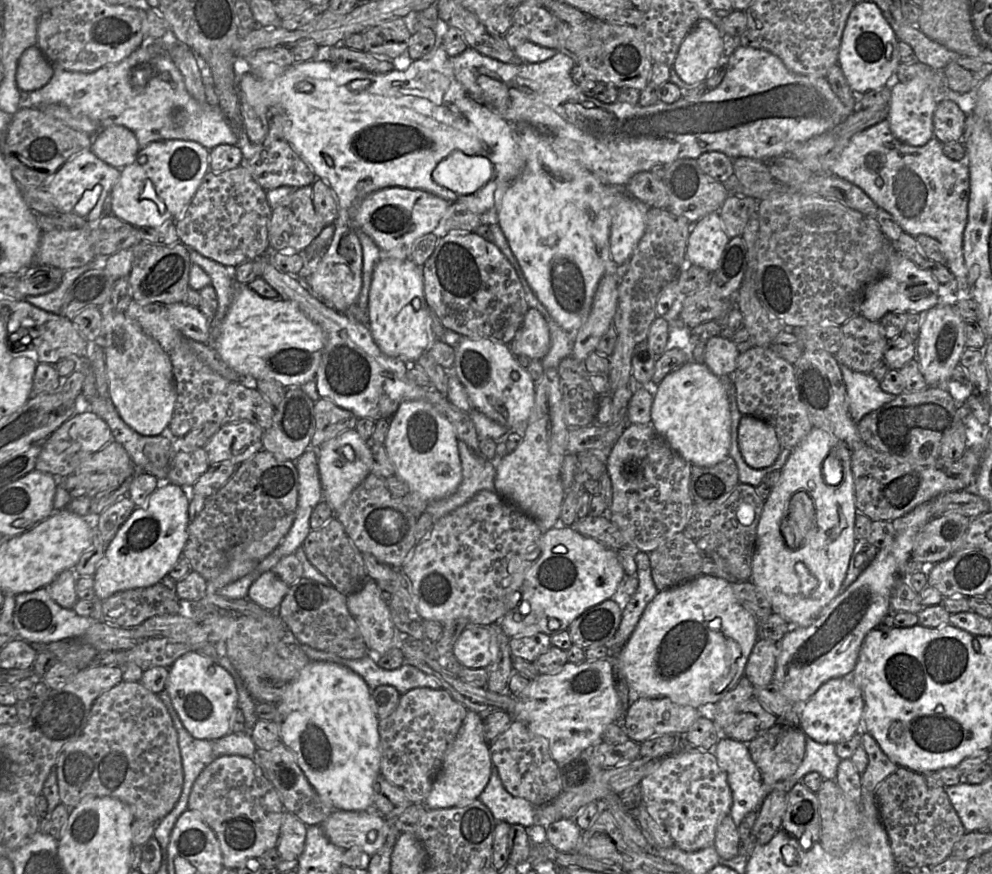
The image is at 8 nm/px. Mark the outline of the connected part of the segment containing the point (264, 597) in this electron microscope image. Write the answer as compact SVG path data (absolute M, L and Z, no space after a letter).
M274 572L260 575L250 586L248 598L267 610L277 610L289 586Z

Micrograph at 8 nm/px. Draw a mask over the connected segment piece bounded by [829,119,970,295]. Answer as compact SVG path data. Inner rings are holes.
M885 119L853 136L848 145L843 149L840 156L830 166L829 173L836 175L862 189L879 208L884 209L894 217L896 222L905 233L913 237L924 234L936 239L940 243L940 248L945 258L945 265L954 275L956 281L960 285L960 295L968 295L967 269L963 257L963 233L968 218L968 203L970 195L970 174L966 161L954 161L948 158L943 153L942 143L939 142L935 137L933 137L923 146L910 146L900 142L891 133L889 122L887 119Z

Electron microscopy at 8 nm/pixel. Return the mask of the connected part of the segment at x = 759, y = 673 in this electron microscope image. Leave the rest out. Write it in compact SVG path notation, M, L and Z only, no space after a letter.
M764 639L756 641L744 672L754 687L764 687L773 681L777 655L775 643Z

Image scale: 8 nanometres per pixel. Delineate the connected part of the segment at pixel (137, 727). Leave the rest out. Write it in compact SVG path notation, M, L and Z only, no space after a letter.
M121 681L102 692L93 702L80 736L60 750L55 770L61 802L69 809L85 797L109 796L126 803L135 819L158 823L175 806L183 788L183 768L177 732L157 694L140 682Z

